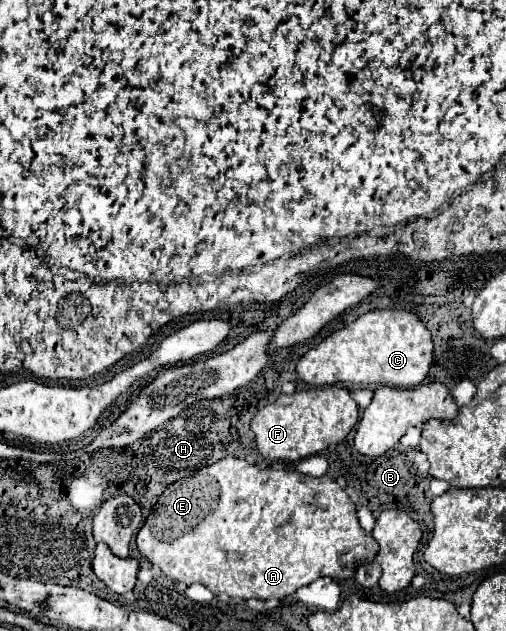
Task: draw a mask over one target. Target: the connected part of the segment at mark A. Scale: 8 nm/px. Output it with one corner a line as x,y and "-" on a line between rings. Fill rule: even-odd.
234,456
216,458
216,462
204,466
204,474
208,474
208,478
216,478
216,486
220,486
220,502
216,502
216,510
212,510
196,530
180,534
176,542
160,542
160,538
152,534
152,522
144,522
136,538
142,556
176,582
200,582
214,594
224,592
232,598
270,600
284,598
320,576
332,576
336,580
350,578
358,564
372,562
378,554
376,540
366,534
358,522
356,504
344,488
328,476
314,478
296,470
260,470
258,466
250,466

